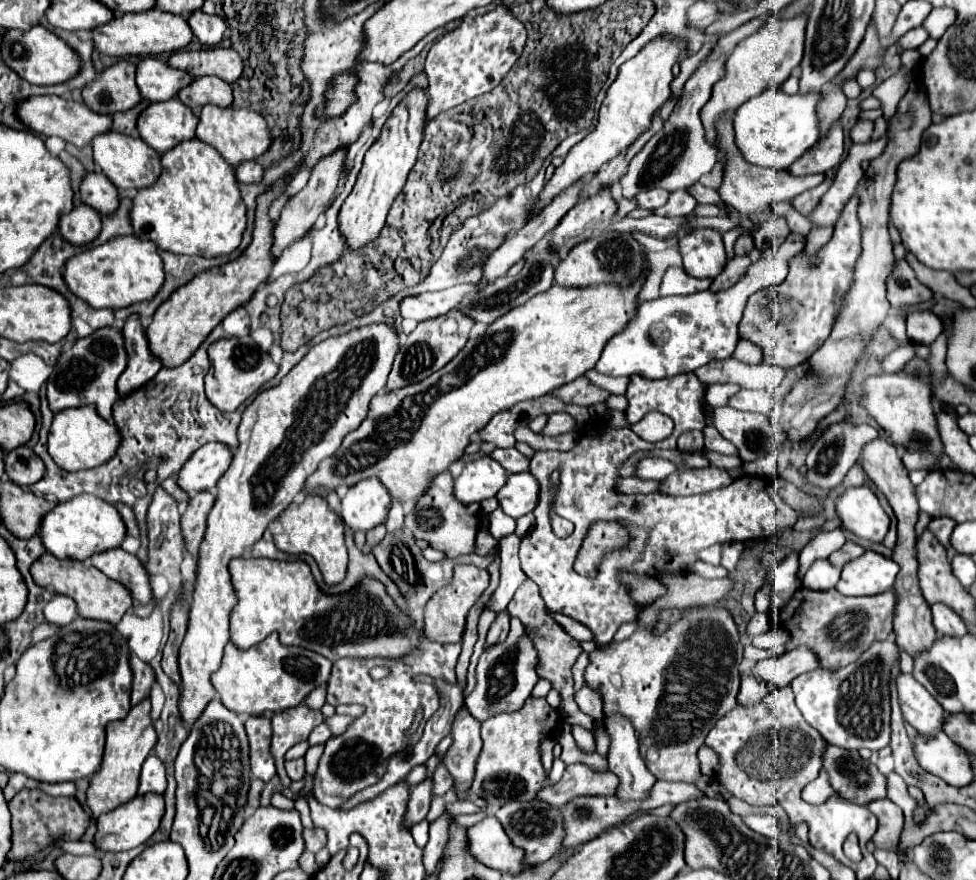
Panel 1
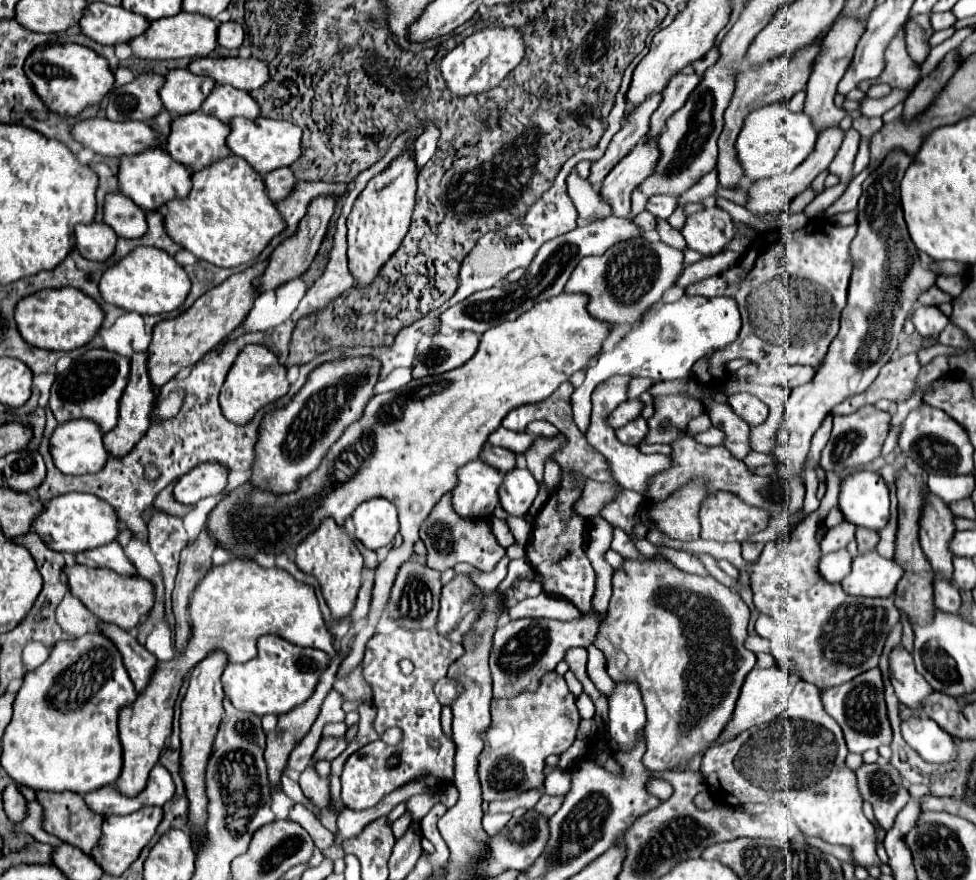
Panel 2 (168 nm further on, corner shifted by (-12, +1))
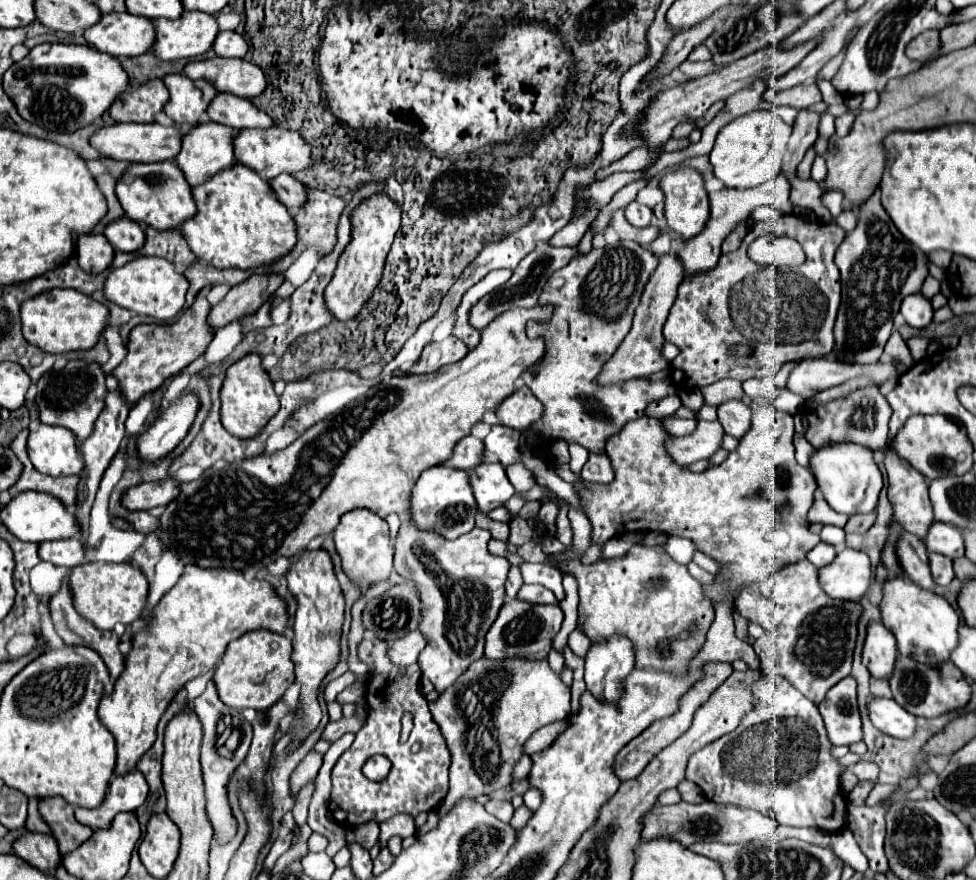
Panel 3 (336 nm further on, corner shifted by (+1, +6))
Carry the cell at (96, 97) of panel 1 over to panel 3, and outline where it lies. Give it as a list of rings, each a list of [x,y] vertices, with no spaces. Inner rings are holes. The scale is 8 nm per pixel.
[[[149,81],[137,89],[129,89],[115,105],[109,115],[119,123],[153,123],[155,115],[163,111],[165,101],[169,101],[169,91],[163,81]]]

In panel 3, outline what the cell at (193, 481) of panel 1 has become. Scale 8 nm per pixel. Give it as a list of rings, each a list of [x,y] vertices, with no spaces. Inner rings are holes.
[[[171,479],[155,483],[139,483],[123,493],[123,505],[127,511],[147,511],[159,505],[167,505],[179,495],[179,483]]]

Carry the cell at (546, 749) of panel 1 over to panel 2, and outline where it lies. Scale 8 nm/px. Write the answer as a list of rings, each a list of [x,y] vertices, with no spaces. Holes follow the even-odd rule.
[[[554,768],[544,782],[544,790],[546,794],[566,794],[566,790],[570,788],[570,772],[562,770],[562,768]]]

